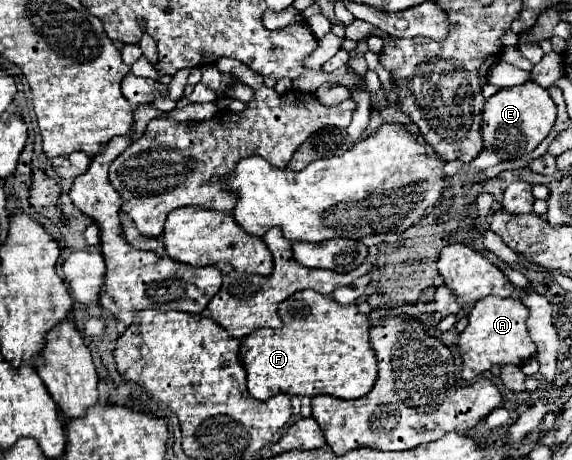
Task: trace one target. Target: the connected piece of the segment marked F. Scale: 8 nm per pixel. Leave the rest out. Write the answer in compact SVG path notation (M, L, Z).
M301 290L301 292L295 292L293 296L289 296L287 300L283 300L279 304L279 316L283 318L283 328L279 330L273 330L273 328L259 328L257 332L245 336L241 340L241 350L239 350L239 360L247 372L247 390L251 392L253 398L257 400L267 400L275 394L295 394L295 396L317 396L317 394L329 394L329 396L337 396L337 398L345 398L345 400L351 400L351 398L361 398L365 396L371 388L373 388L373 382L377 378L377 360L375 360L375 352L369 344L369 318L365 314L361 314L357 310L355 304L349 304L349 306L341 306L337 304L331 296L323 296L323 294L317 294L315 290Z

